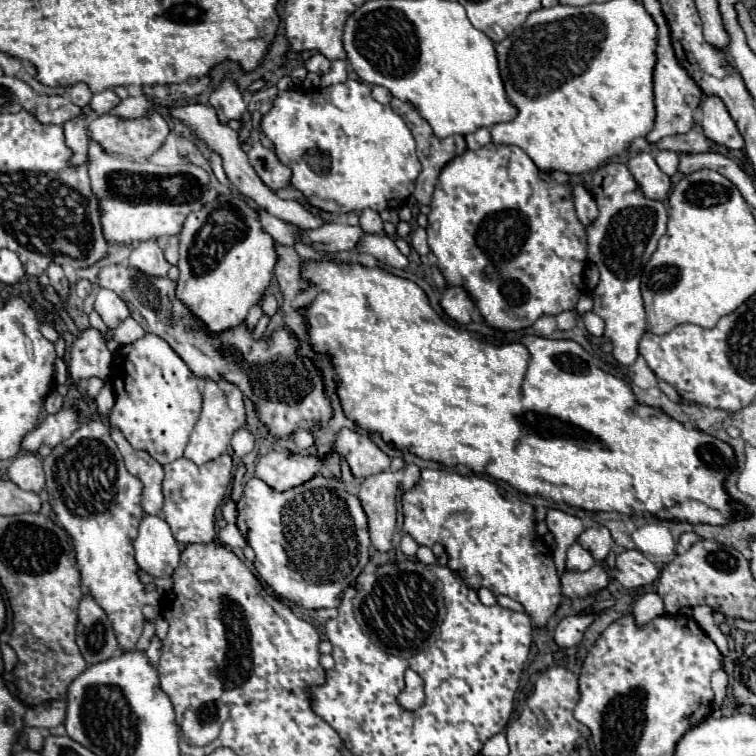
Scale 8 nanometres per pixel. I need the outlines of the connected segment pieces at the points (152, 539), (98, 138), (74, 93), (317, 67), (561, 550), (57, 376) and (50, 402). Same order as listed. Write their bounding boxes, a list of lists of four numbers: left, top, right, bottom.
[[134,515,180,577],[88,111,170,159],[68,83,92,107],[304,53,330,75],[546,509,584,573],[54,357,68,385],[44,391,64,413]]

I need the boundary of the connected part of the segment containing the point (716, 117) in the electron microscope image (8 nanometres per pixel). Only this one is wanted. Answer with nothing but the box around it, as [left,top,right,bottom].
[702,97,744,149]

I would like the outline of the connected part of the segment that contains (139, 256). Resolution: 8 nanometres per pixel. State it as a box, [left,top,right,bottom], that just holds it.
[128,241,170,277]

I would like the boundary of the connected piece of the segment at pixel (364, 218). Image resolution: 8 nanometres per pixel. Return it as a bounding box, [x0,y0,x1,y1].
[360,209,382,233]

